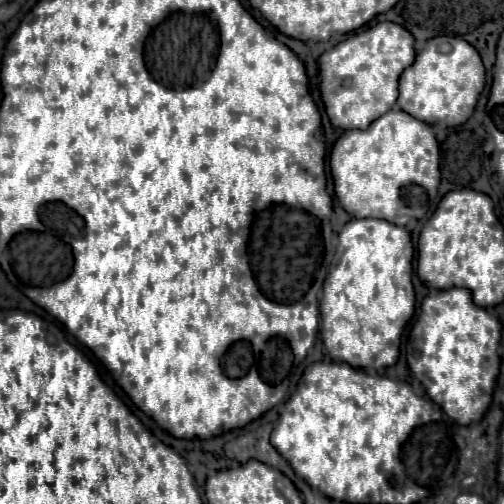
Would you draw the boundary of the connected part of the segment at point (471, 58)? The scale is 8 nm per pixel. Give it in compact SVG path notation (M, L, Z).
M434 37L426 49L416 55L414 65L404 69L400 77L398 107L424 123L444 123L448 127L462 125L476 107L478 95L486 85L486 71L478 51L458 37Z

